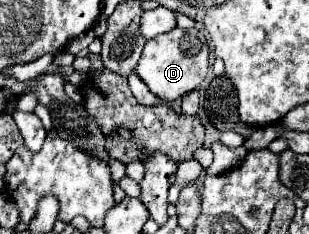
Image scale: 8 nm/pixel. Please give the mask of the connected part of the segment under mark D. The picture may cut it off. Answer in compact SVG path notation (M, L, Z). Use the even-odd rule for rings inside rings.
M174 28L172 32L160 34L146 42L136 74L144 80L144 84L156 96L164 100L174 100L174 98L184 96L186 92L196 90L202 84L202 80L206 78L206 70L208 70L208 54L210 50L208 50L206 38L200 38L200 30Z

